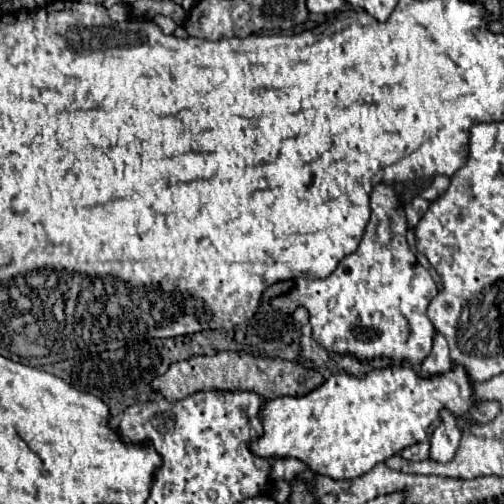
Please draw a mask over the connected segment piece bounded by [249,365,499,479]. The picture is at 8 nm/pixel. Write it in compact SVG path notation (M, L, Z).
M399 365L381 371L371 371L365 377L353 377L345 373L331 375L321 387L303 397L277 397L265 401L259 411L259 419L263 425L263 435L249 443L253 455L263 459L299 459L313 473L329 475L331 479L355 479L371 471L377 463L387 461L389 457L401 453L405 447L427 441L435 427L439 425L439 409L447 407L457 417L469 415L479 423L491 421L499 413L499 403L483 403L475 407L471 403L471 383L467 373L461 367L453 367L449 373L421 379L411 367Z

